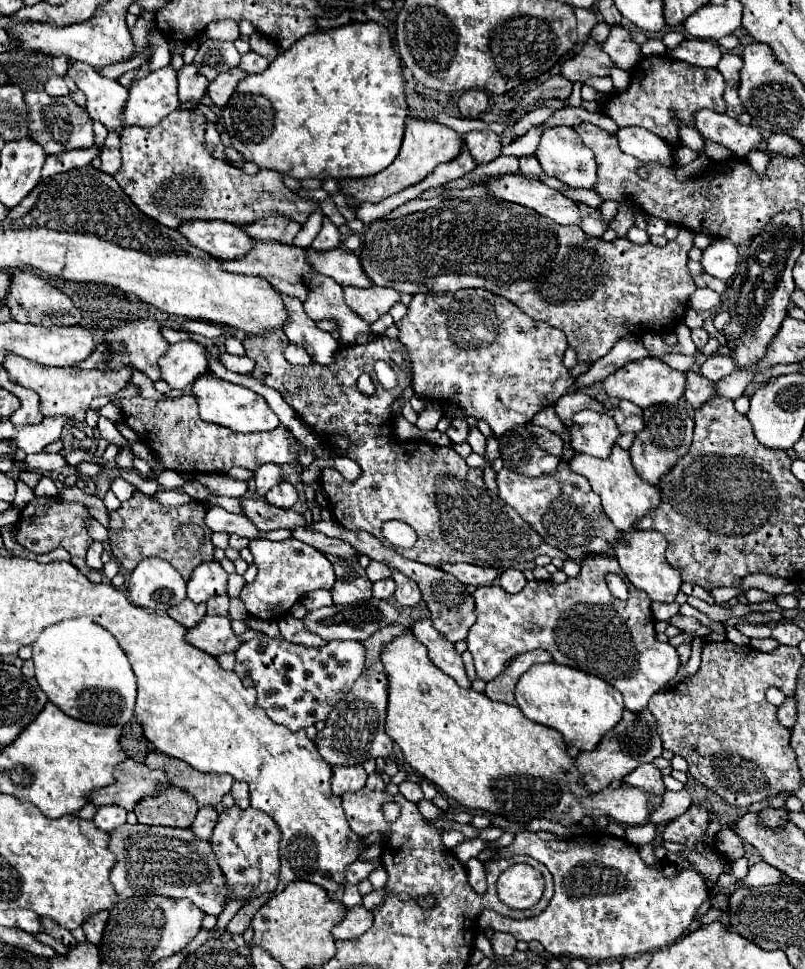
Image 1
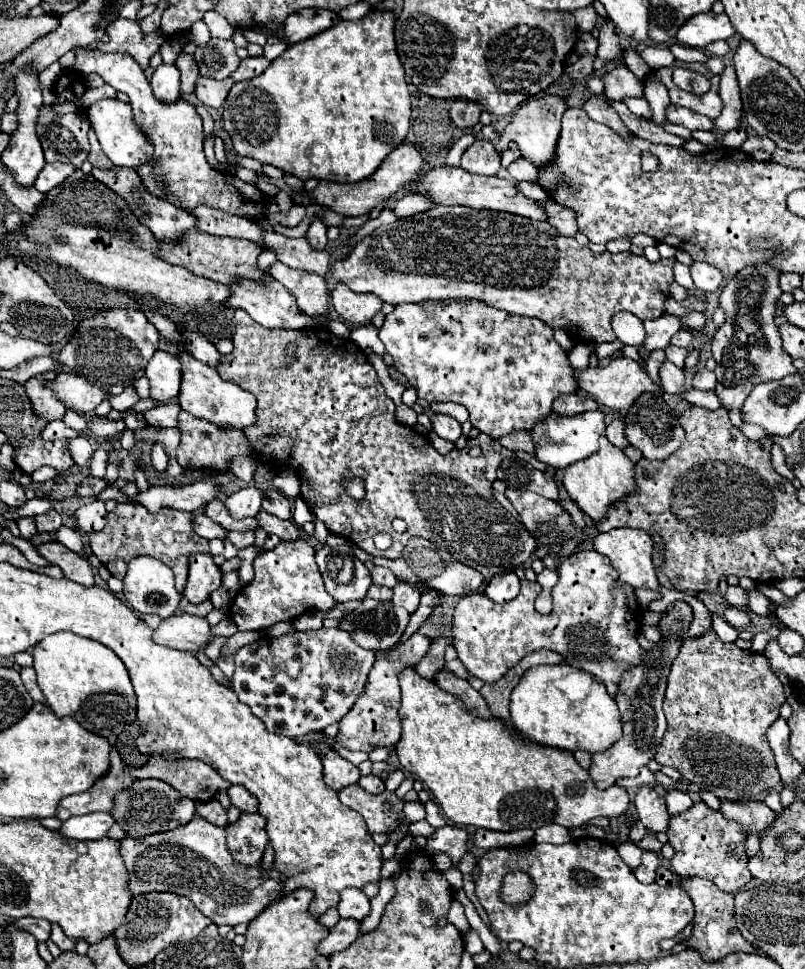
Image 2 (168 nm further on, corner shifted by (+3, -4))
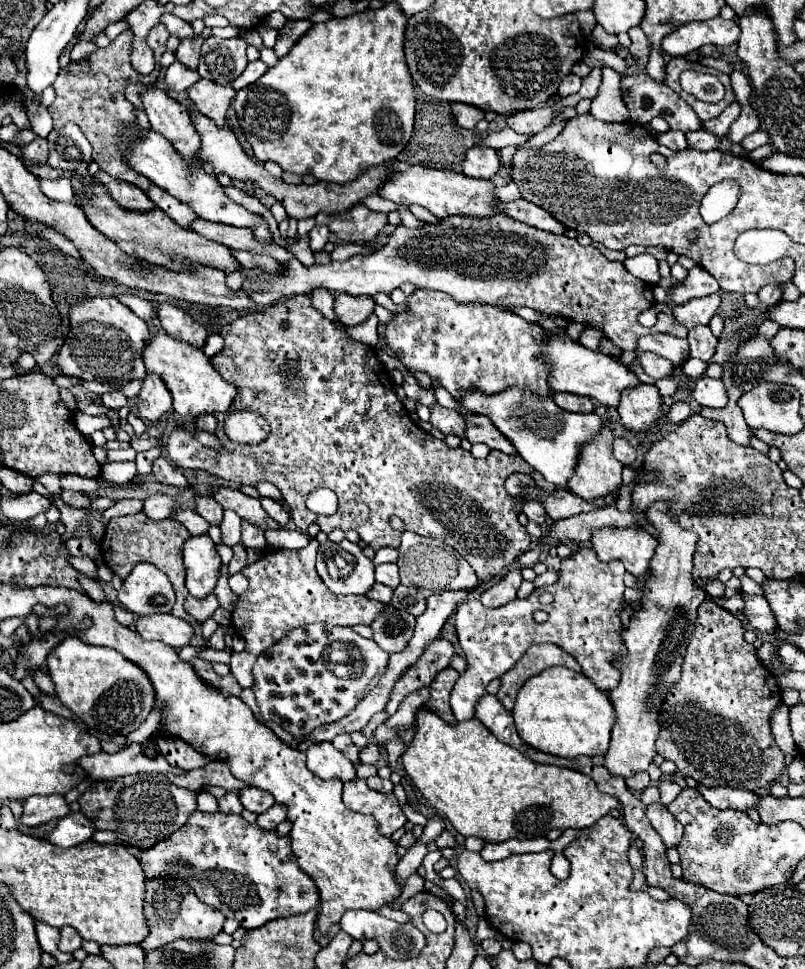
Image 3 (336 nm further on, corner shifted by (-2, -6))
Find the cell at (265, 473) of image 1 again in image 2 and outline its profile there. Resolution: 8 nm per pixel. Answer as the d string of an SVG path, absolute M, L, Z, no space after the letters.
M242 488L234 492L232 496L228 496L224 504L232 512L234 518L246 518L246 516L254 516L260 512L260 502L262 502L262 490Z

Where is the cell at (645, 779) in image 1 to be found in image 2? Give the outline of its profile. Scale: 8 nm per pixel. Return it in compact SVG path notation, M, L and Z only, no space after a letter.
M642 786L634 798L634 806L638 812L640 822L652 832L666 832L668 826L668 812L666 802L658 796L650 786Z

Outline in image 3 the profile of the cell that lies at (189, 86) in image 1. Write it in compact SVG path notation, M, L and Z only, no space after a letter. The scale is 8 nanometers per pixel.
M191 36L191 38L181 40L179 48L175 50L177 60L179 60L181 64L185 64L187 68L197 68L201 44L203 44L203 38L201 38L201 36Z

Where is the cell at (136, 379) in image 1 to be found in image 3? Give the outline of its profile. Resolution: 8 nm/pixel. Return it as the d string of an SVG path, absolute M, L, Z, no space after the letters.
M117 390L117 394L115 394L115 392L109 392L109 394L105 394L105 396L103 396L103 404L105 404L107 408L119 410L121 406L129 404L129 400L125 398L125 394L123 394L123 392L119 392L119 390Z

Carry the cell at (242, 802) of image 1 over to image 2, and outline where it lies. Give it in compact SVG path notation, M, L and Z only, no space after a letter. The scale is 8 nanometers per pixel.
M230 786L228 796L232 800L232 806L236 806L240 812L256 812L258 802L252 798L252 794L244 786Z

